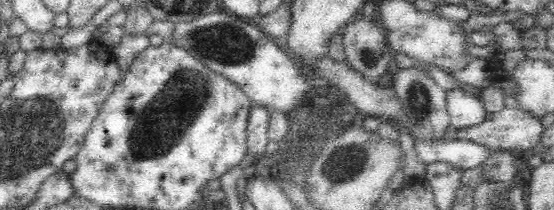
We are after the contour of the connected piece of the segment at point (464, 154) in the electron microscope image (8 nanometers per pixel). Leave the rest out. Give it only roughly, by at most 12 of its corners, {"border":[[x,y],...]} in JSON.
{"border":[[415,139],[425,165],[447,162],[463,171],[493,154],[471,140]]}

